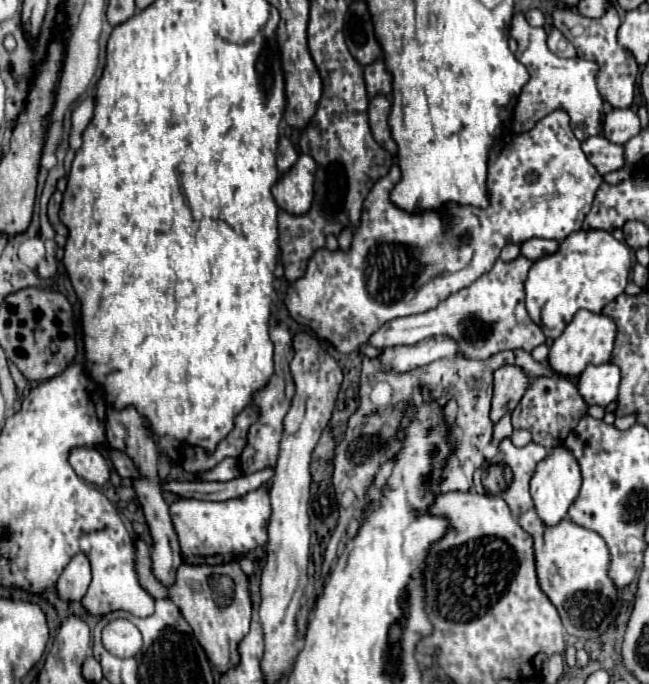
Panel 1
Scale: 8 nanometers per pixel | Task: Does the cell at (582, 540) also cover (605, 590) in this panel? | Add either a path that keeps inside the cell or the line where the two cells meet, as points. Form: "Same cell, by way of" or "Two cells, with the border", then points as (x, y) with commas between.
Same cell, by way of (593, 554)

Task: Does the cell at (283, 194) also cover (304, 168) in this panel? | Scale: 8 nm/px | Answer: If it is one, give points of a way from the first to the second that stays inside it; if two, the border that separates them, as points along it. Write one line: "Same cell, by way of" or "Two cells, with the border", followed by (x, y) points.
Same cell, by way of (290, 176)

